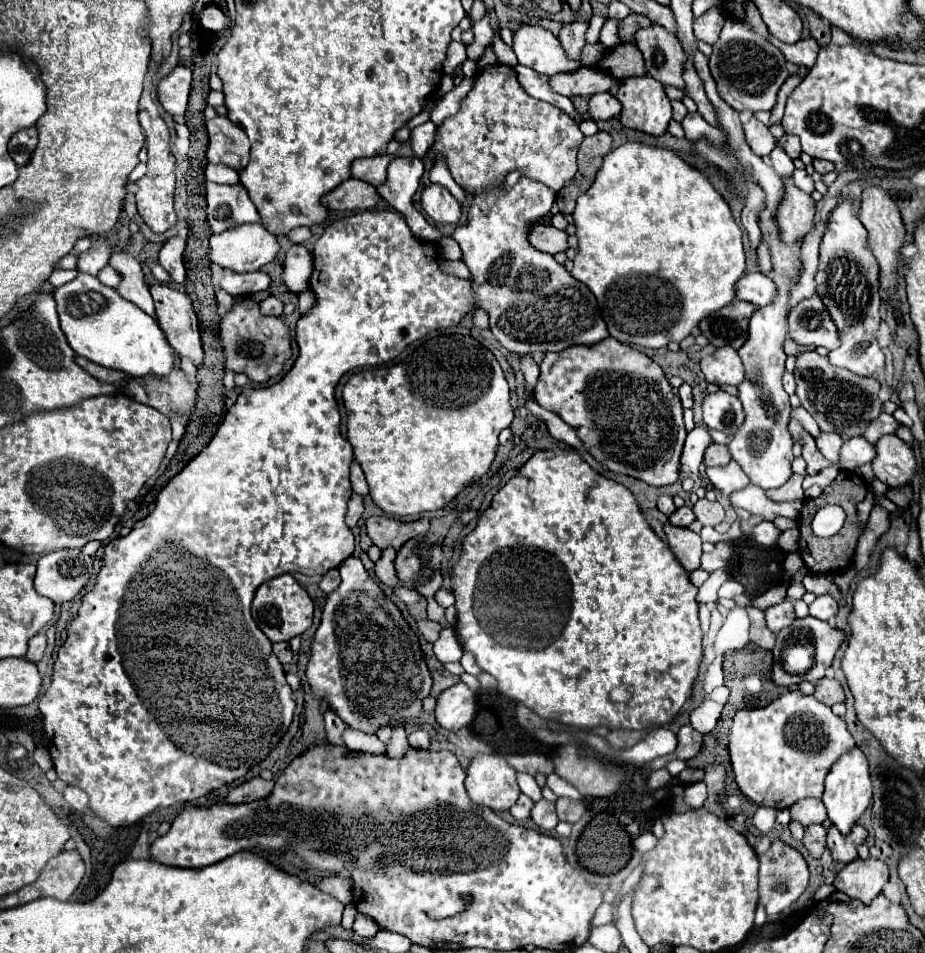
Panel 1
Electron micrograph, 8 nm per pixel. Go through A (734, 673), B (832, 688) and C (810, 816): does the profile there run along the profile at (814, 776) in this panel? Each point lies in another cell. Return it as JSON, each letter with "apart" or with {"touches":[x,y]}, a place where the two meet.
{"A":{"touches":[769,702]},"B":{"touches":[820,701]},"C":{"touches":[803,798]}}

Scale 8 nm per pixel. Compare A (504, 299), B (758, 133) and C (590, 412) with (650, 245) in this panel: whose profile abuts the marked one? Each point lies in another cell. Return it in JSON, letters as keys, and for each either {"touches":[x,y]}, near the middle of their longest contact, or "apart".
{"A":{"touches":[595,299]},"B":"apart","C":{"touches":[618,340]}}

